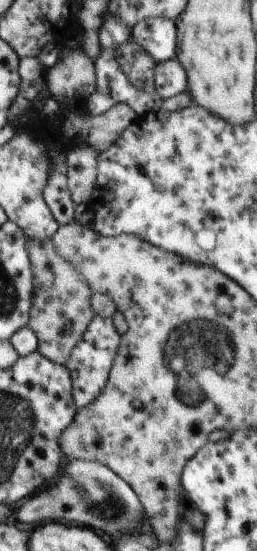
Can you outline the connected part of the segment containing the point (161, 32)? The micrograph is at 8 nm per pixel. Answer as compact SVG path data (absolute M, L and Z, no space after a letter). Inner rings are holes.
M167 18L140 21L132 28L132 39L144 47L156 63L177 59L177 25Z

